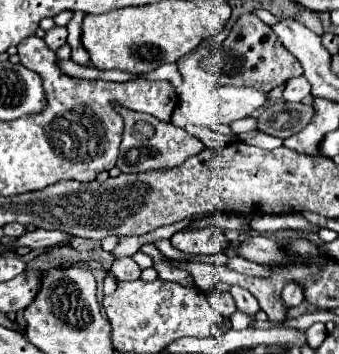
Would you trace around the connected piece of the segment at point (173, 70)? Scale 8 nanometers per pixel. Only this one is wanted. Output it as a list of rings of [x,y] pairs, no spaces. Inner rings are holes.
[[[161,64],[157,70],[141,74],[141,78],[145,78],[145,80],[167,80],[167,82],[171,82],[171,86],[177,90],[179,96],[183,92],[183,78],[177,70],[177,64]]]

